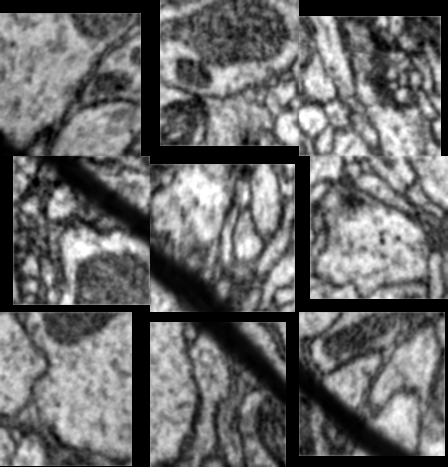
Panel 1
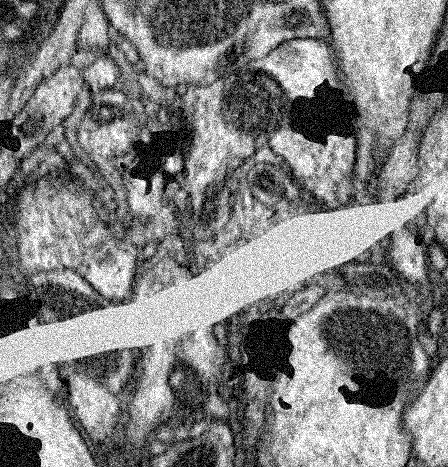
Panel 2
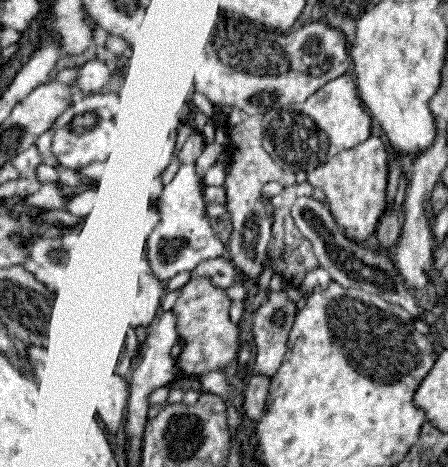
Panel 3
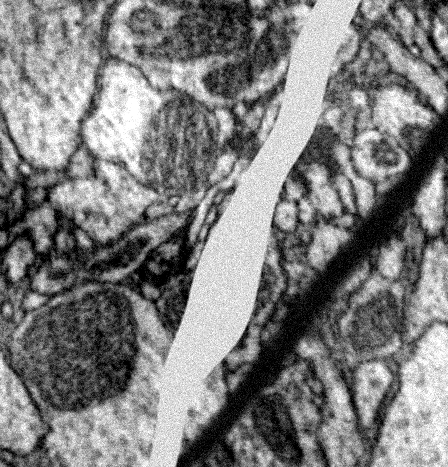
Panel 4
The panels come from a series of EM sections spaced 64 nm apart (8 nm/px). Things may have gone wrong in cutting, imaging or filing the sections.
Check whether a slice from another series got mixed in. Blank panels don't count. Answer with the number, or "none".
none

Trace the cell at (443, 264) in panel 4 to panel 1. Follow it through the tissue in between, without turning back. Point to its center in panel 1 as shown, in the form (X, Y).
(415, 361)

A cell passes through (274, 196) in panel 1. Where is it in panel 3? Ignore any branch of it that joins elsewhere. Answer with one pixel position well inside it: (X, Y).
(180, 243)

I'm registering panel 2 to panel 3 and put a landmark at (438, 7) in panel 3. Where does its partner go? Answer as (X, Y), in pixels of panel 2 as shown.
(428, 0)

